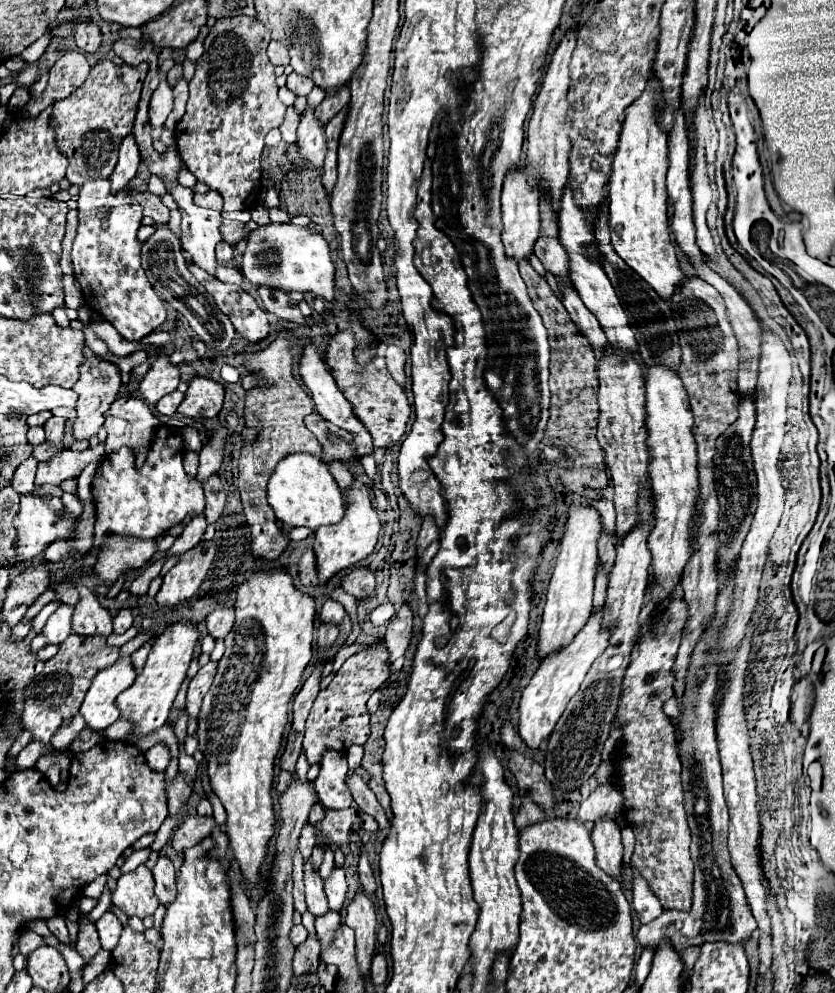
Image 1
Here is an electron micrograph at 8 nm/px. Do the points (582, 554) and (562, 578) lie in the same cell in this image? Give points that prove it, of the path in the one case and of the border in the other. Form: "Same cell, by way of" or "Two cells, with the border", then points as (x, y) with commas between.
Same cell, by way of (572, 566)

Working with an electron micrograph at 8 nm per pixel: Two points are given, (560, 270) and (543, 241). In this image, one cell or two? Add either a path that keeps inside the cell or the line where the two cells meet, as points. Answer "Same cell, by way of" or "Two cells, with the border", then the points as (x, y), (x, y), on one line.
Same cell, by way of (552, 243)

